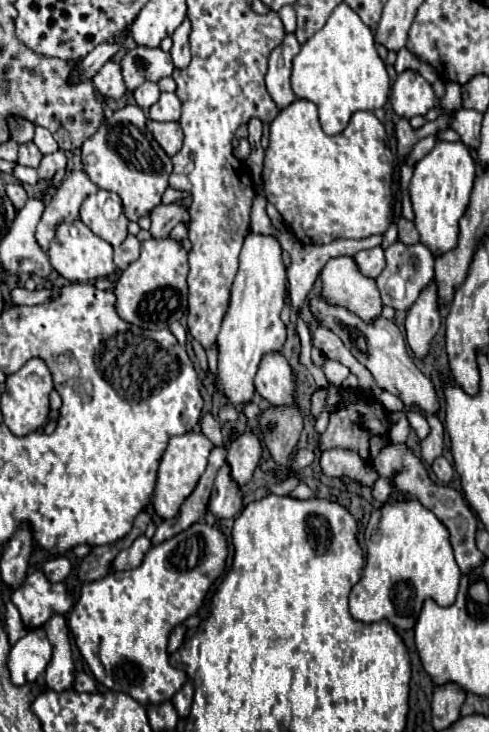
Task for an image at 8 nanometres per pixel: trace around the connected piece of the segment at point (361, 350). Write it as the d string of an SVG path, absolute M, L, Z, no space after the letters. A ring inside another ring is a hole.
M322 297L312 299L310 301L310 309L312 309L314 317L318 317L322 321L324 327L328 325L328 329L334 331L342 339L346 349L374 375L376 383L384 391L390 391L392 395L400 397L402 403L408 405L408 407L410 405L412 407L420 407L424 413L438 415L438 411L440 411L438 393L436 393L432 381L408 357L406 345L404 345L404 337L402 337L400 329L392 321L380 317L380 319L376 319L376 323L368 325L360 317L356 317L354 313L346 311L344 307L330 307ZM326 317L328 317L328 323L326 323Z

